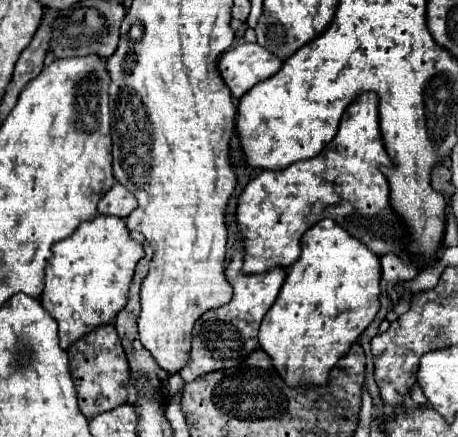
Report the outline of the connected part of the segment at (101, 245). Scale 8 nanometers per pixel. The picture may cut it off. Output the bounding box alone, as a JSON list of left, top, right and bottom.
[40,214,144,350]

